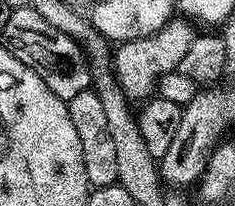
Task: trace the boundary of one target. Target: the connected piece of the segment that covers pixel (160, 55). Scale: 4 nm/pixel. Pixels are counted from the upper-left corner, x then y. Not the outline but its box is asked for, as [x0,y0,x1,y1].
[112,18,196,102]

